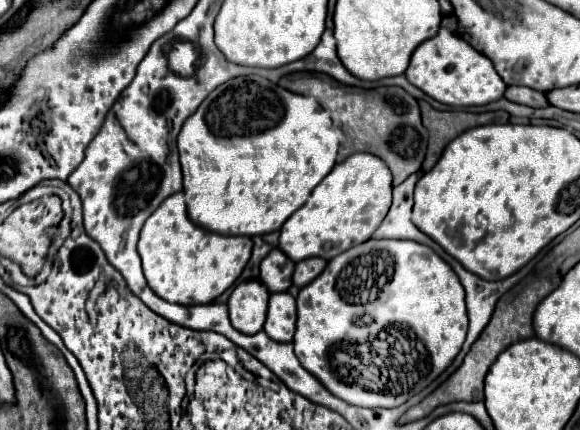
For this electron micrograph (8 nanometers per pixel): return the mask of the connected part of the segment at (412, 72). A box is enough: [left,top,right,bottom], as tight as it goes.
[405,28,507,106]

